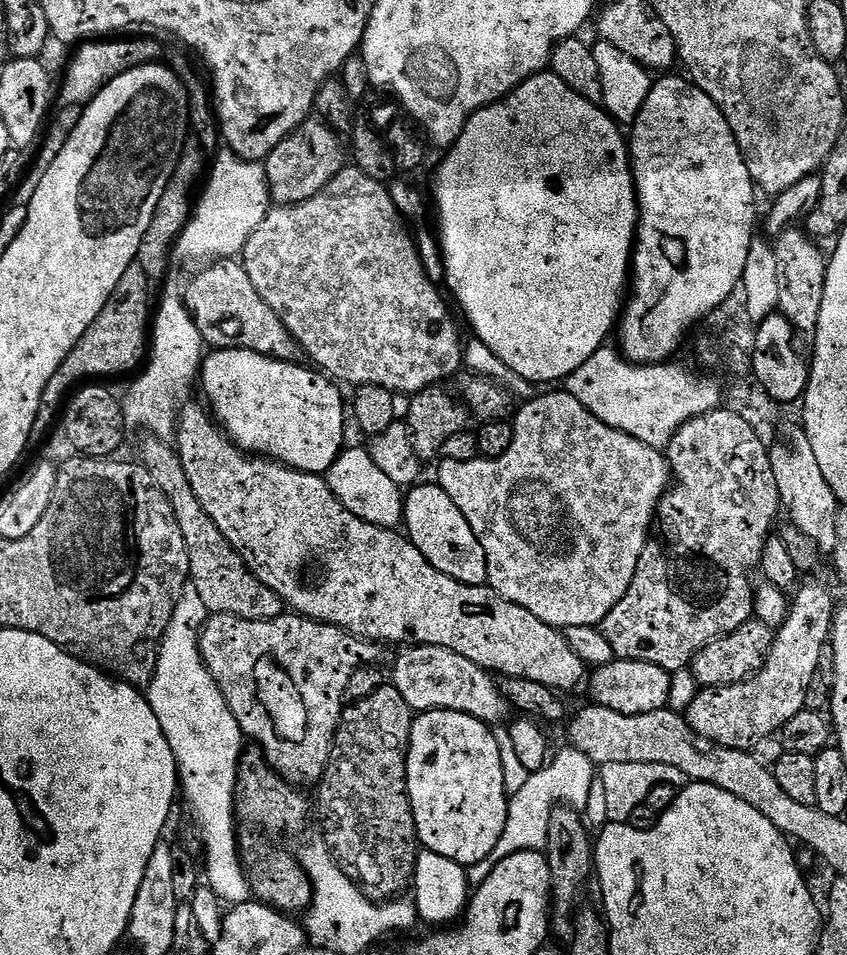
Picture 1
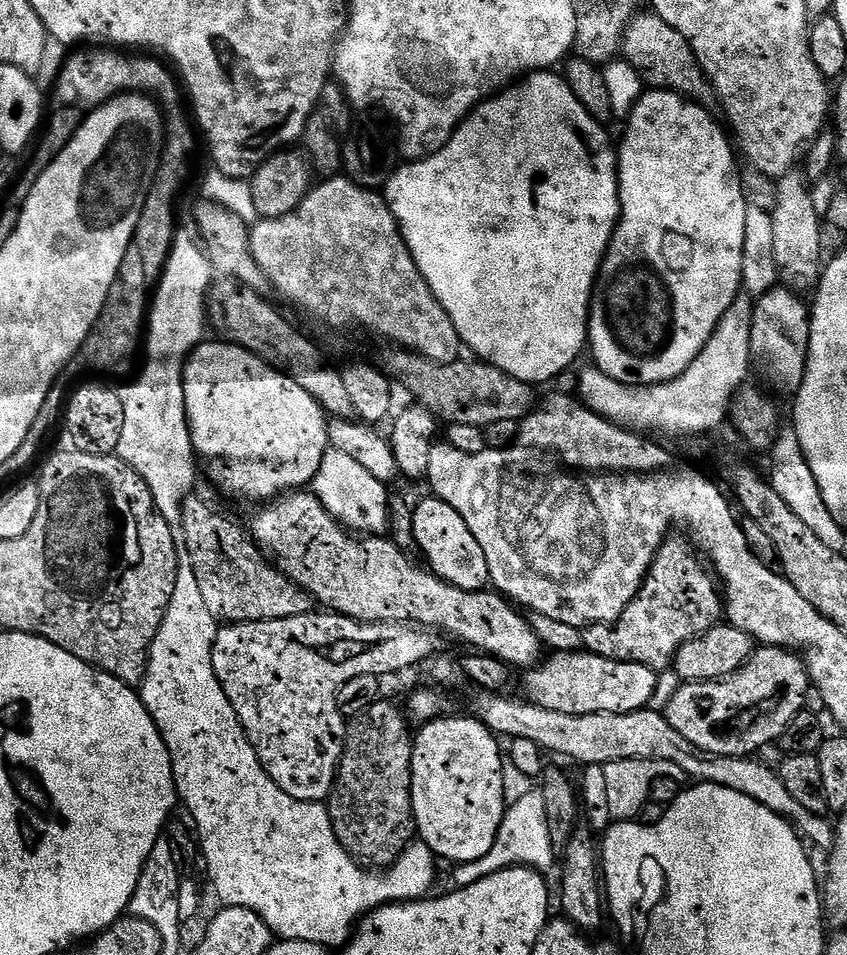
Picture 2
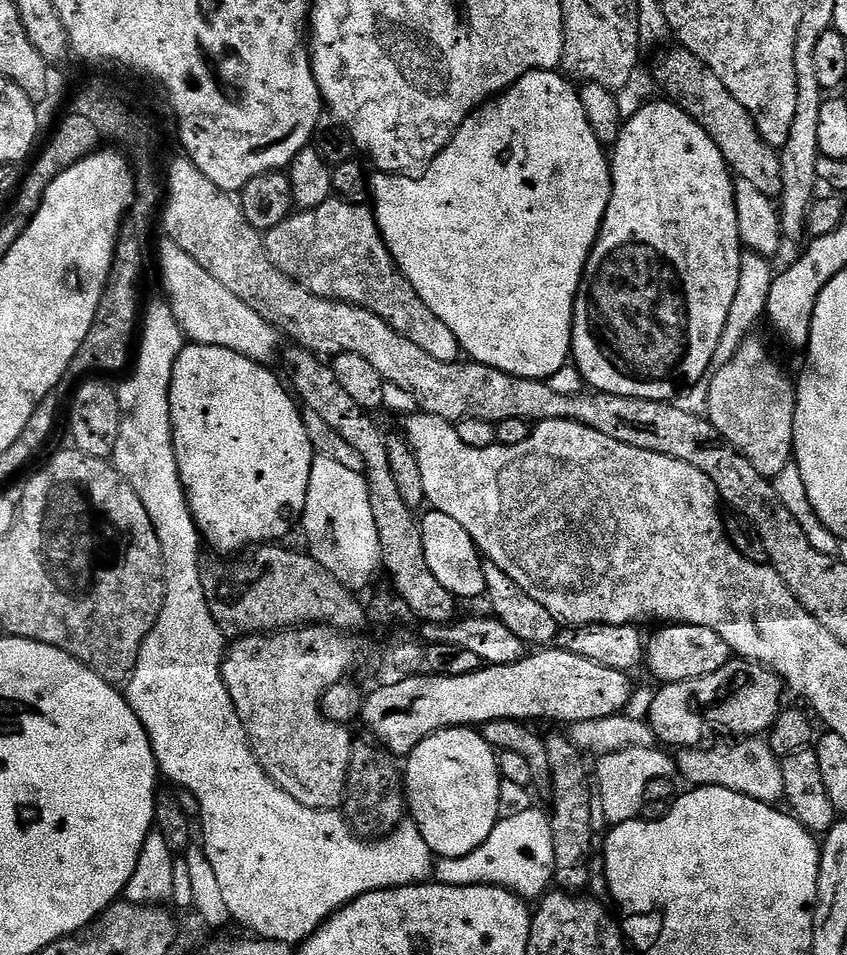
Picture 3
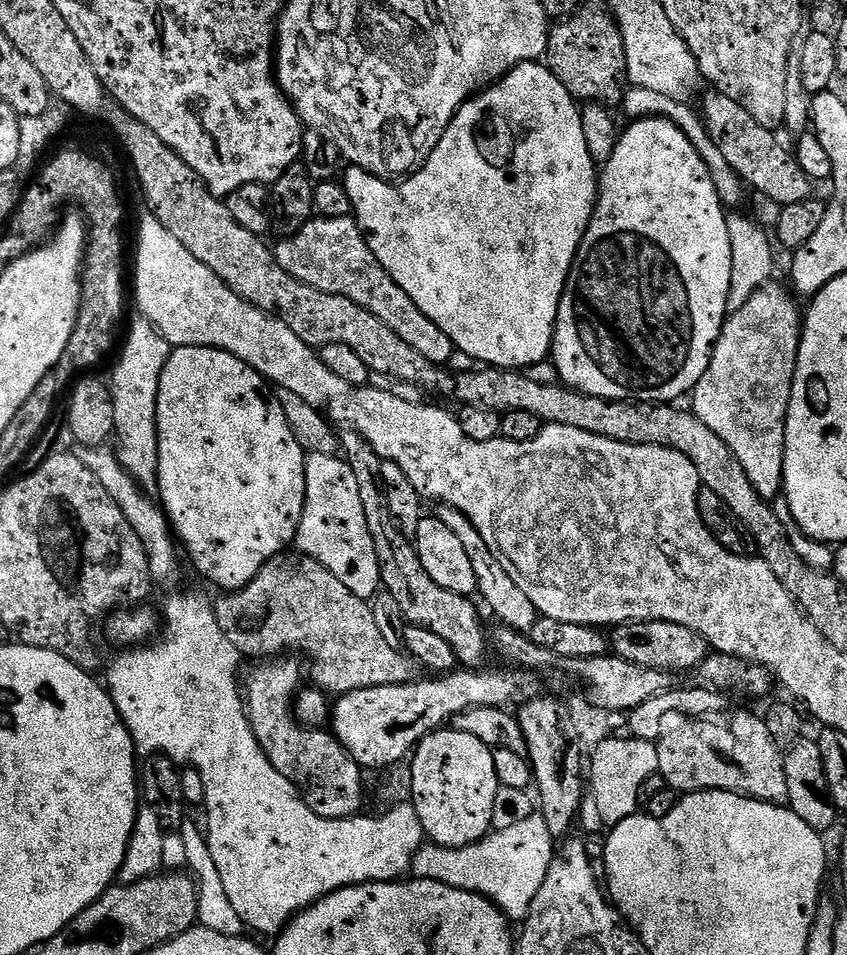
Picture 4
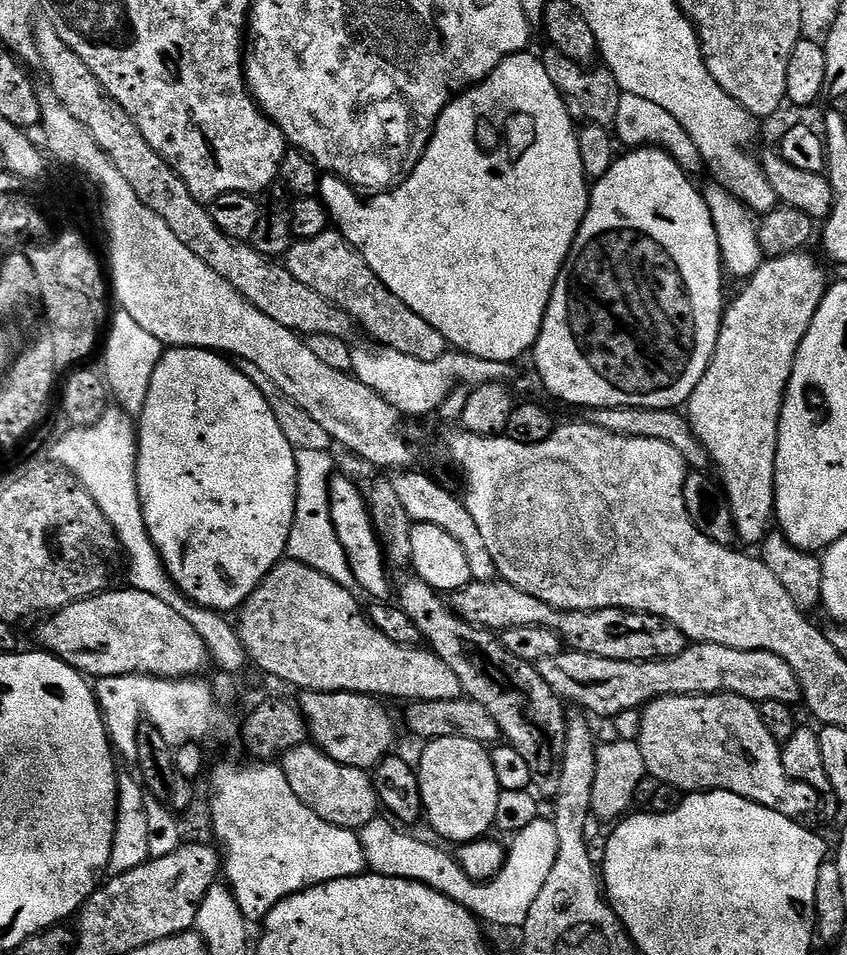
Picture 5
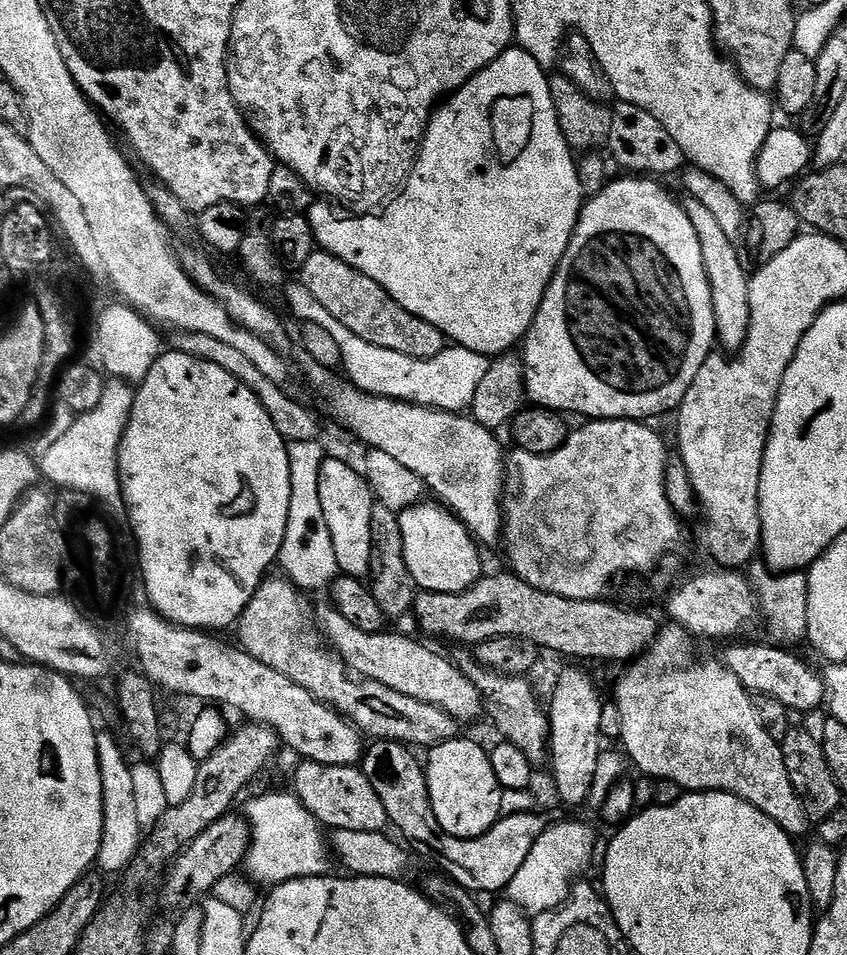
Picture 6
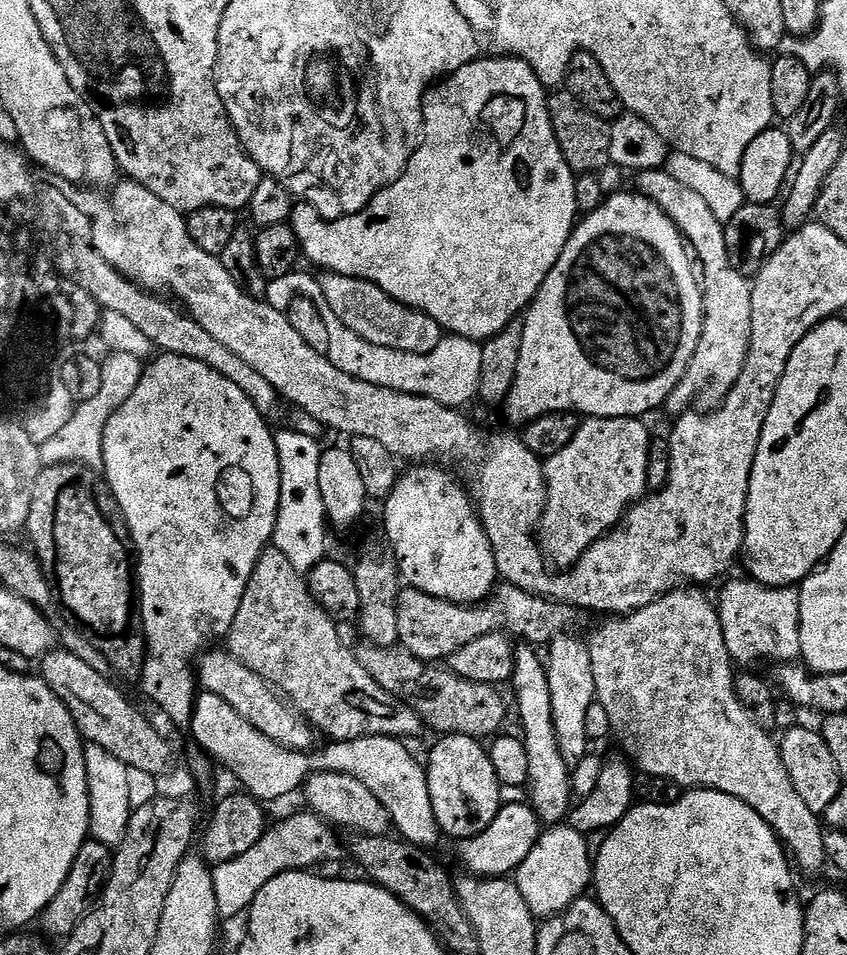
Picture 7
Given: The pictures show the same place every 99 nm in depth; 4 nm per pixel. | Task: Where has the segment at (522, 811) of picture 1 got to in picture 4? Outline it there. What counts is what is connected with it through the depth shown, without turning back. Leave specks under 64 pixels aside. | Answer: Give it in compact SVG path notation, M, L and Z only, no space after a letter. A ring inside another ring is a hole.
M535 814L523 819L518 826L501 832L493 831L470 846L447 848L441 844L425 843L413 856L410 872L418 880L442 882L442 886L454 886L458 890L484 896L493 900L509 921L523 922L530 914L534 894L538 894L538 890L542 890L542 882L546 882L553 855L550 826Z

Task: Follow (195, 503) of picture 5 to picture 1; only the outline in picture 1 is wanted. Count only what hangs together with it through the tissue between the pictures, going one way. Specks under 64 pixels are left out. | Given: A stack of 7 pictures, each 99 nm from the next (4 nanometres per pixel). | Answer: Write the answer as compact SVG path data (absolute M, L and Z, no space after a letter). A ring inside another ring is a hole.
M218 348L203 357L198 384L204 387L207 407L216 423L243 452L275 460L277 464L285 464L287 468L296 468L300 472L324 474L346 447L346 400L340 397L341 389L325 373L311 367L303 368L302 365L300 362L254 354L254 350Z

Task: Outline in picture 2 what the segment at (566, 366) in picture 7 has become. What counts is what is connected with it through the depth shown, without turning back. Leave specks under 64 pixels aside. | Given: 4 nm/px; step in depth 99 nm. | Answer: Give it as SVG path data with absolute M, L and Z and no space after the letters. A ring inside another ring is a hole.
M648 90L640 97L640 101L632 107L631 114L626 118L628 129L624 132L624 141L619 141L618 144L618 175L620 178L620 211L618 213L618 223L612 232L612 240L608 243L608 253L604 255L604 260L600 264L600 274L596 277L596 286L592 289L592 307L588 309L588 342L587 347L592 348L591 363L595 367L600 368L610 378L622 382L623 384L665 384L670 380L676 380L688 368L690 362L694 360L708 345L708 339L716 332L716 327L720 325L720 321L724 319L726 310L730 310L730 306L736 301L736 297L742 292L742 260L743 247L745 245L745 231L746 231L746 216L750 207L750 201L744 197L744 184L740 181L740 172L736 169L736 156L734 151L733 141L730 139L729 133L720 129L720 124L714 117L708 113L709 109L705 105L688 99L687 96L679 96L677 92L669 92L667 90Z

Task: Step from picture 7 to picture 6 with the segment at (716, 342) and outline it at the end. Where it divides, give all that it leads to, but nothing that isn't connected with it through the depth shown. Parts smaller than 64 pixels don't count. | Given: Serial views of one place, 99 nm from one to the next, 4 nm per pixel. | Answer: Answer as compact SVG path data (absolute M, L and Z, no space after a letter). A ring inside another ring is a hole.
M687 197L683 205L702 244L704 269L712 287L712 309L716 319L719 347L724 347L721 348L724 350L732 350L728 348L739 350L744 347L750 330L750 286L748 285L750 272L744 269L745 261L742 256L740 261L740 256L736 253L733 237L726 234L714 214L702 202L692 197Z

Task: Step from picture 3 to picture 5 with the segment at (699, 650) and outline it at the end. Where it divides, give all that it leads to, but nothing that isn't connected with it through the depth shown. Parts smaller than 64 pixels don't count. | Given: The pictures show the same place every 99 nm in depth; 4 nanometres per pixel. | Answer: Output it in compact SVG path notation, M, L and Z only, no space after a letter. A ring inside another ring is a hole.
M497 578L492 581L472 580L458 591L451 593L450 607L466 622L479 628L503 630L518 626L542 626L554 630L571 651L597 655L598 658L654 661L674 658L688 647L688 637L664 616L651 616L645 612L627 612L617 608L593 612L563 612L561 608L526 594L512 584Z

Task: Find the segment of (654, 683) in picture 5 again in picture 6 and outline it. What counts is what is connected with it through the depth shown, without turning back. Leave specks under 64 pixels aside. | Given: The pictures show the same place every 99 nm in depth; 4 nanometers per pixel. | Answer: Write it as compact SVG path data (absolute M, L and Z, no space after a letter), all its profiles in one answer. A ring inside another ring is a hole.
M740 644L737 648L728 648L722 655L722 662L742 682L742 686L756 696L778 698L782 706L788 708L789 713L812 712L815 708L823 709L826 704L826 689L824 677L819 671L815 672L806 661L784 648L775 648L772 644Z

